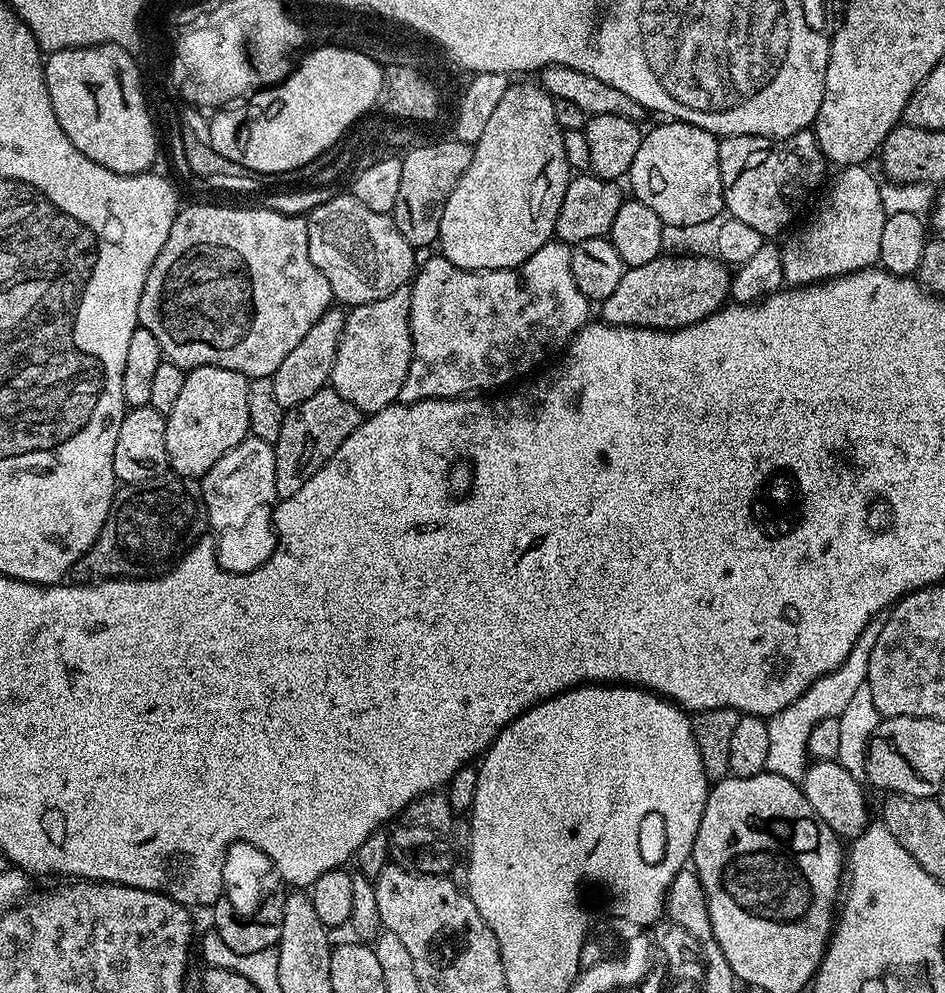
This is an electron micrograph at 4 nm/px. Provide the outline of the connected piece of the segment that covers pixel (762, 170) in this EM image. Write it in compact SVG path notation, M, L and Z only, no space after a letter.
M805 130L781 140L773 140L771 136L726 136L720 140L718 146L718 170L722 178L727 215L733 220L746 223L763 238L776 238L774 236L779 232L787 233L793 227L792 219L799 214L800 207L808 200L808 195L816 187L821 187L824 171L829 171L829 168L830 165L824 159L816 141L816 133L812 130Z

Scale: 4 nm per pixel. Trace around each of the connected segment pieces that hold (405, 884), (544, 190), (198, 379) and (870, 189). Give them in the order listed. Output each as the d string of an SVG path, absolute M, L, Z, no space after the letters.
M389 862L374 880L383 930L392 931L392 924L484 924L467 891L448 879L452 878L411 872Z
M512 82L509 83L506 94L503 95L498 106L495 107L494 114L491 115L490 122L487 123L486 130L482 133L482 138L479 138L472 149L472 161L466 170L466 174L462 174L458 186L454 186L454 194L450 194L450 198L446 202L446 210L442 210L442 226L440 227L438 248L444 257L450 262L454 262L454 266L466 268L469 272L515 270L520 265L525 264L542 245L553 239L556 219L562 207L563 196L566 194L566 186L570 179L570 169L566 162L565 129L560 128L560 120L556 117L558 104L549 93L548 96L536 84L516 84L516 82Z
M198 367L191 369L174 403L171 412L166 416L165 452L169 469L185 479L203 477L211 466L234 446L247 439L249 435L249 379L237 371L224 367Z
M858 164L841 167L832 185L823 189L824 197L817 202L812 217L783 242L780 252L785 285L818 284L871 268L879 261L882 228L887 215L880 184L866 169Z

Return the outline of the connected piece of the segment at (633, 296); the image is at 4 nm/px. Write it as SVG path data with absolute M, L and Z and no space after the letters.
M667 256L659 258L645 265L625 267L624 273L614 292L606 297L599 305L603 323L617 324L627 328L662 328L675 330L697 324L705 320L709 314L720 311L729 299L732 276L729 269L719 259L711 260L708 256Z

